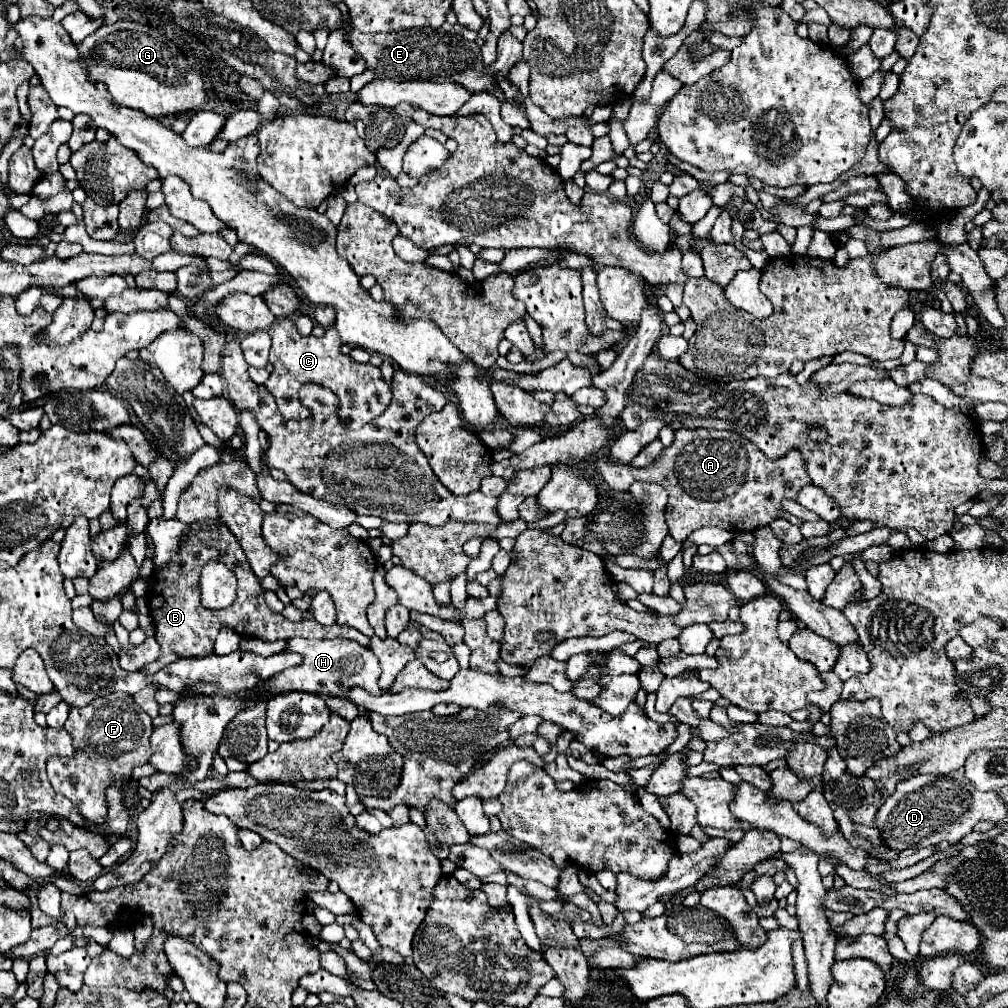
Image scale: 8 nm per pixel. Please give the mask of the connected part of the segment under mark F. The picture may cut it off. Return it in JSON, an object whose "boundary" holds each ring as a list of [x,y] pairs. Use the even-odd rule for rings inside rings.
{"boundary":[[[113,692],[103,698],[95,698],[85,708],[71,708],[65,730],[71,734],[75,748],[79,750],[75,762],[63,762],[63,758],[47,760],[47,774],[55,792],[69,798],[87,820],[101,824],[107,816],[105,784],[109,776],[131,778],[135,766],[147,764],[151,756],[149,736],[153,732],[149,714],[125,692]]]}

